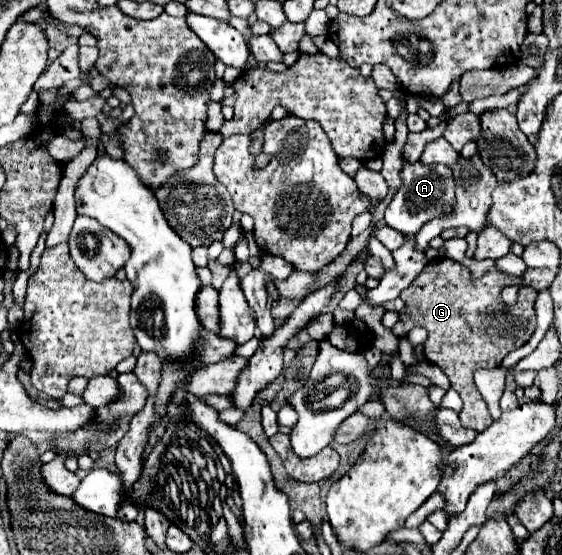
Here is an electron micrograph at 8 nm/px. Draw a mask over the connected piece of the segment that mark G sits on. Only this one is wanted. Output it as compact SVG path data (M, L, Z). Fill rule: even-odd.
M432 260L424 266L422 274L410 284L410 288L406 288L400 298L404 300L404 308L400 310L400 320L398 324L392 328L392 332L396 336L404 336L408 334L412 328L422 326L428 330L428 340L424 342L424 356L426 360L430 360L432 364L440 366L442 372L448 376L452 388L462 396L464 408L460 412L460 422L464 428L476 430L476 432L484 432L490 424L490 412L486 408L484 398L480 396L476 384L474 384L474 372L478 368L494 368L500 366L500 362L504 360L504 356L520 346L524 346L524 342L530 340L530 336L536 330L536 312L534 312L534 300L536 300L536 290L532 288L524 288L520 286L520 278L518 276L510 276L500 272L496 266L492 266L482 278L472 280L470 270L464 264L452 262L452 260ZM504 286L518 286L518 300L514 304L506 304L502 300L502 288Z

